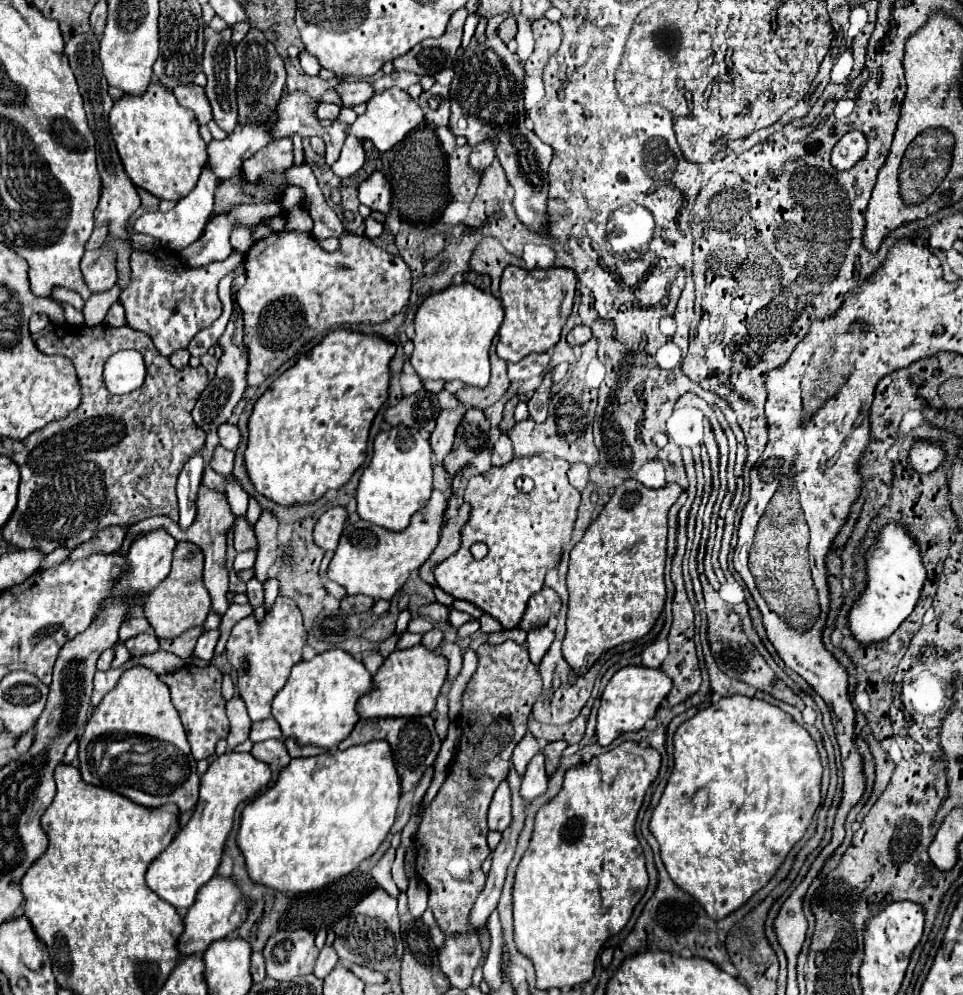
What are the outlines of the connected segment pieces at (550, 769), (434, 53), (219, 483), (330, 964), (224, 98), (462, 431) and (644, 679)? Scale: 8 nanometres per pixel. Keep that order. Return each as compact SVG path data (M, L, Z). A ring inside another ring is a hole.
M556 741L556 743L548 743L546 749L542 751L546 755L546 773L552 775L556 769L558 769L558 763L560 763L560 757L562 757L562 751L566 749L568 745L564 741Z
M464 7L452 15L446 33L438 39L424 39L418 43L408 55L394 59L396 71L412 71L420 77L436 75L442 69L450 69L454 63L454 55L462 41L462 27L469 11Z
M206 463L206 467L204 467L204 477L202 477L202 483L206 485L206 487L210 487L210 489L218 489L218 491L224 491L224 481L226 481L226 477L222 477L222 475L218 475L208 463Z
M326 945L326 947L320 951L320 957L318 957L316 967L314 967L314 975L316 975L318 979L324 979L324 977L336 967L338 961L340 961L340 959L338 959L336 949L334 949L332 945Z
M226 27L224 31L214 31L208 41L206 41L206 49L204 49L204 57L202 57L202 71L208 77L206 83L206 97L210 101L212 107L212 115L214 121L218 123L218 127L222 127L224 131L232 133L232 129L238 125L238 109L236 109L236 59L234 59L234 41L232 41L232 27Z
M468 409L460 427L456 429L454 447L444 457L444 467L448 475L456 475L470 459L482 453L488 447L488 431L490 423L480 409Z
M628 665L614 673L614 677L608 681L598 709L598 725L596 725L596 741L600 745L610 745L616 737L620 737L626 731L640 731L648 719L654 717L660 703L666 699L666 695L672 689L672 679L662 673L660 669L648 669L648 667L634 667Z

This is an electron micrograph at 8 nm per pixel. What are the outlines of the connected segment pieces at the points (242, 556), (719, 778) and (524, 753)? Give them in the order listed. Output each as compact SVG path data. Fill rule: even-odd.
M248 551L248 553L238 553L236 561L234 561L234 571L242 571L242 569L250 569L256 561L256 553Z
M744 695L722 697L718 703L712 703L710 707L698 711L692 719L684 721L674 735L674 771L668 779L668 785L662 793L658 807L654 809L652 819L650 819L650 831L660 843L660 855L662 855L662 863L664 863L668 875L672 877L672 881L680 889L690 893L706 909L706 913L714 921L728 917L730 913L734 913L742 905L746 905L746 901L776 875L776 871L784 863L786 855L804 837L804 833L808 831L812 817L814 817L814 813L816 813L816 809L820 807L820 801L822 801L820 787L822 787L820 755L818 755L814 739L810 737L810 733L802 725L798 725L788 713L784 713L776 705L770 705L762 699L752 699L752 697L744 697Z
M528 731L528 733L522 737L522 741L516 745L514 755L512 755L512 765L514 765L514 769L518 771L520 777L524 775L528 761L530 761L538 751L540 751L540 747L538 747L534 735Z

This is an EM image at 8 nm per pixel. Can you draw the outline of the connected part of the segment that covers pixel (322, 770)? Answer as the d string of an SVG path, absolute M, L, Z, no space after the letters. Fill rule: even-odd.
M370 741L366 745L348 747L346 751L330 749L316 757L292 759L280 771L276 783L242 811L238 847L246 859L248 875L256 883L292 893L320 889L348 875L360 861L372 857L390 833L396 821L400 795L400 775L396 773L392 749L386 741Z

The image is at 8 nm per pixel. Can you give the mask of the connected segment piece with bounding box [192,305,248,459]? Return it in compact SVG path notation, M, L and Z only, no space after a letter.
M236 305L236 311L234 311L226 331L220 337L220 345L222 345L224 353L220 357L216 377L214 377L214 381L208 383L208 387L204 389L204 393L200 395L200 399L198 399L198 403L192 411L192 417L194 417L196 425L200 429L204 429L204 433L206 433L206 445L202 449L202 455L206 459L212 459L214 449L218 445L218 427L224 425L230 419L236 403L242 399L242 393L246 389L246 379L244 377L246 377L246 367L248 367L248 349L242 343L242 313L240 313L238 305Z

